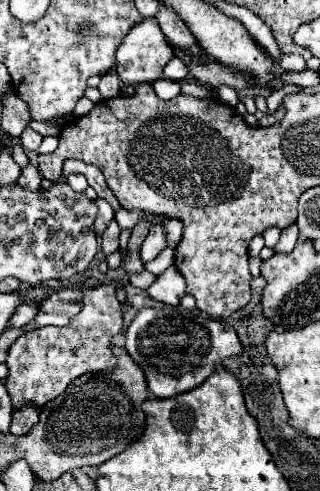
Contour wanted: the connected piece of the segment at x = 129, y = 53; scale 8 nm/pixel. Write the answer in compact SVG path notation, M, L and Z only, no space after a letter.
M146 18L142 24L132 28L124 42L120 44L116 52L116 72L122 82L126 84L142 84L142 82L154 82L162 78L162 70L172 58L172 48L166 40L166 36L160 32L160 26L156 24L154 18Z

